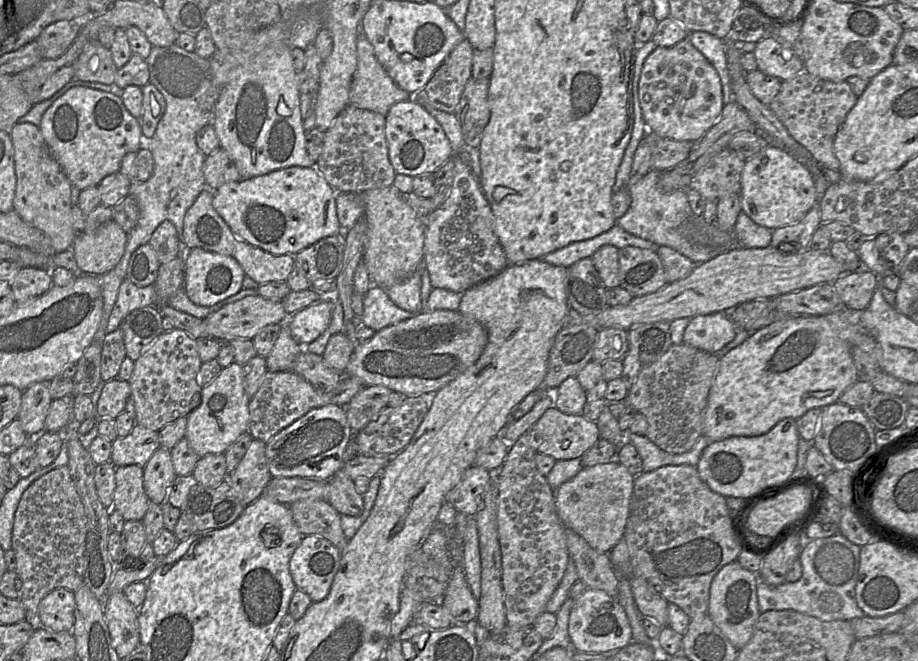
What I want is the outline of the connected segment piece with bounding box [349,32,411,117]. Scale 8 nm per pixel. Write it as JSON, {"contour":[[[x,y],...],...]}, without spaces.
{"contour":[[[360,32],[357,39],[357,66],[353,75],[349,105],[386,117],[394,104],[411,99],[378,62],[373,46]]]}

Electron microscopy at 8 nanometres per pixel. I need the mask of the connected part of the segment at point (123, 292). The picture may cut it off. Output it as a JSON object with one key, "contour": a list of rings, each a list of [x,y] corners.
{"contour":[[[126,278],[119,287],[118,296],[108,320],[107,332],[118,329],[124,318],[132,311],[149,305],[156,305],[154,286],[138,287]]]}

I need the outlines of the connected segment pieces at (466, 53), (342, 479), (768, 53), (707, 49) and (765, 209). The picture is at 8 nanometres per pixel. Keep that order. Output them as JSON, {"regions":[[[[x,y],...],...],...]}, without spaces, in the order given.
{"regions":[[[[465,39],[457,44],[436,69],[428,83],[414,95],[423,107],[454,113],[471,78],[474,49]]],[[[336,473],[327,481],[326,501],[340,514],[347,516],[359,516],[363,511],[363,497],[349,477]]],[[[770,35],[757,42],[753,53],[758,70],[780,80],[789,80],[806,70],[804,62],[792,50],[784,48]]],[[[692,31],[685,39],[689,39],[718,72],[722,84],[723,104],[734,101],[724,41],[705,31]]],[[[768,145],[748,158],[741,178],[741,211],[771,230],[801,221],[817,201],[814,177],[788,151]]]]}

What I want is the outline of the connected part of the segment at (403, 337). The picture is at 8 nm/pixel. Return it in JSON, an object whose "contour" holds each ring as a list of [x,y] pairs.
{"contour":[[[434,310],[390,325],[358,344],[345,375],[359,378],[364,386],[385,386],[404,396],[430,398],[472,366],[487,344],[485,328],[459,311]]]}

